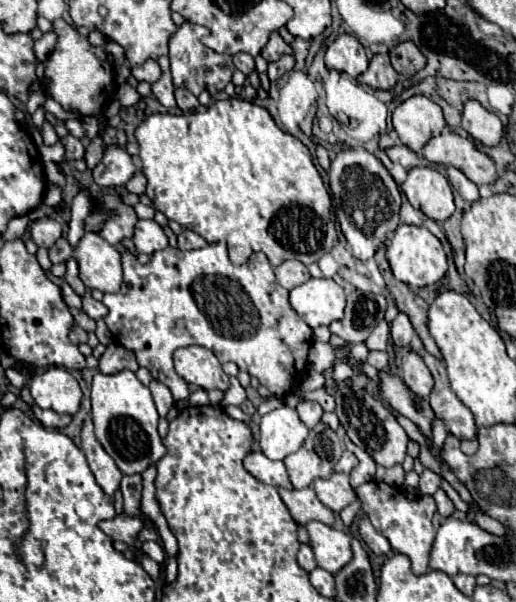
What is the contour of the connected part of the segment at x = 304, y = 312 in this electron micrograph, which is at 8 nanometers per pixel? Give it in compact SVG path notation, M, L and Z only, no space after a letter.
M308 279L290 291L292 309L314 329L344 317L346 295L334 279Z

